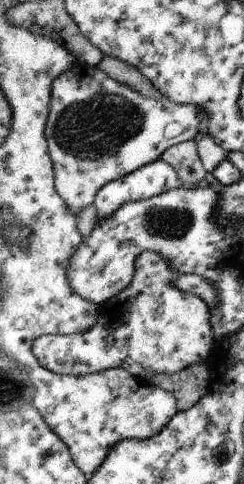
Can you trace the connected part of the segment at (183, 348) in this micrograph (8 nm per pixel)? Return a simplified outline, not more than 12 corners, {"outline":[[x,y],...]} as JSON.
{"outline":[[145,251],[83,334],[45,335],[50,371],[142,379],[208,361],[211,306]]}

